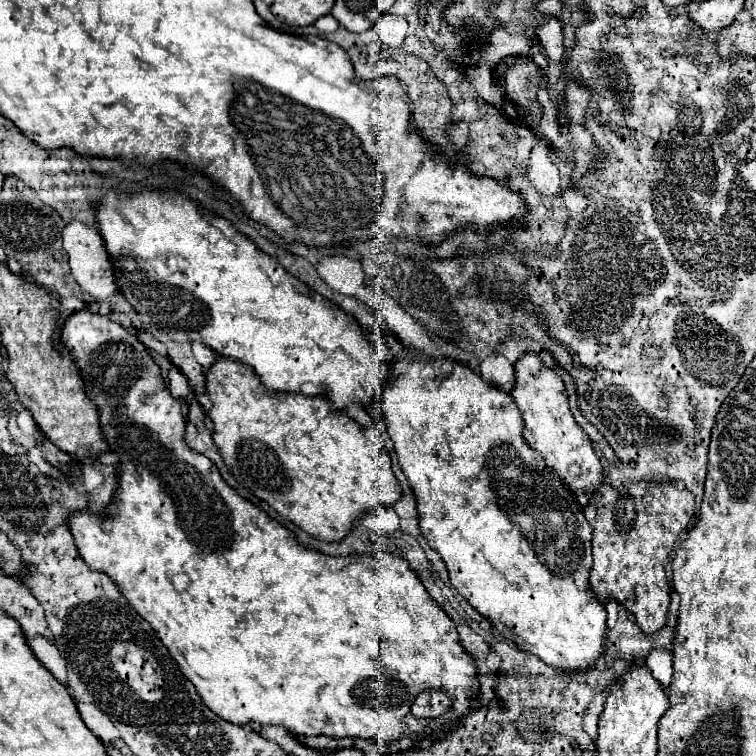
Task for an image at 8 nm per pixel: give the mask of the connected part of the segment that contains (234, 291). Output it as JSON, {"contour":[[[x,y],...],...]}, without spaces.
{"contour":[[[108,192],[96,208],[96,220],[110,252],[118,286],[146,322],[184,332],[192,342],[202,342],[220,356],[252,366],[272,392],[326,396],[332,408],[340,412],[346,412],[350,404],[372,414],[378,410],[382,388],[394,362],[392,350],[384,344],[372,344],[362,336],[354,316],[288,274],[274,258],[260,252],[252,240],[232,228],[228,220],[202,214],[186,196],[158,192],[142,192],[138,196]]]}

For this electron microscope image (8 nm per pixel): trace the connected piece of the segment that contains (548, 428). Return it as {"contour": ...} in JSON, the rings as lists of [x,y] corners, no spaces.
{"contour":[[[524,354],[514,364],[514,370],[516,384],[512,390],[512,398],[524,418],[526,444],[546,460],[546,466],[564,480],[564,484],[574,492],[578,504],[586,508],[592,494],[596,494],[596,490],[604,482],[604,472],[598,456],[592,450],[590,438],[576,424],[568,408],[568,394],[564,390],[562,378],[554,370],[548,370],[536,354]]]}

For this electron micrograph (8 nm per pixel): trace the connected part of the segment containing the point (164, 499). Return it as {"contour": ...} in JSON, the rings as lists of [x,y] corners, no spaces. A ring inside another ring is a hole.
{"contour":[[[86,308],[66,318],[62,332],[60,332],[62,344],[72,352],[72,358],[76,366],[82,372],[82,378],[86,382],[86,394],[88,398],[98,406],[100,420],[102,420],[102,432],[112,448],[120,456],[120,476],[118,476],[118,488],[114,502],[108,508],[108,518],[100,518],[94,512],[76,512],[70,518],[70,530],[76,540],[78,552],[84,558],[84,562],[98,572],[108,574],[116,586],[120,586],[120,592],[128,598],[132,608],[154,628],[154,632],[160,636],[160,640],[168,646],[170,656],[176,660],[182,674],[194,684],[204,704],[216,712],[226,722],[234,722],[238,726],[246,726],[250,722],[258,722],[260,726],[282,726],[288,732],[296,736],[332,736],[332,738],[362,738],[362,740],[376,740],[378,744],[388,744],[392,740],[404,738],[404,736],[416,736],[416,738],[436,738],[438,732],[452,728],[450,724],[462,720],[470,712],[470,702],[476,698],[480,684],[478,684],[478,668],[476,662],[472,662],[472,656],[460,646],[460,638],[456,632],[454,622],[436,606],[436,602],[430,598],[430,594],[424,590],[422,582],[412,574],[408,562],[404,558],[396,558],[392,554],[374,554],[374,556],[346,556],[346,558],[332,558],[316,550],[302,548],[288,528],[272,520],[264,510],[254,506],[252,502],[244,500],[234,488],[230,488],[218,468],[202,454],[196,454],[188,448],[184,442],[184,430],[186,420],[182,416],[180,400],[170,394],[166,388],[160,368],[148,354],[148,348],[132,336],[126,328],[122,328],[118,322],[112,322],[108,316],[92,314]],[[422,690],[442,690],[450,696],[454,708],[440,716],[438,720],[422,722],[410,714],[410,706],[416,700],[416,696]]]}

